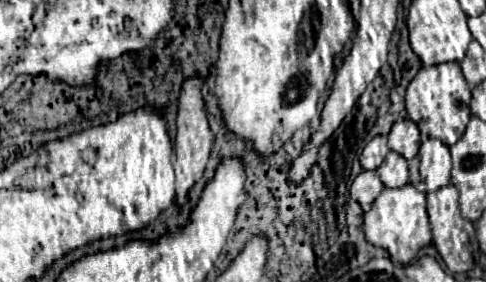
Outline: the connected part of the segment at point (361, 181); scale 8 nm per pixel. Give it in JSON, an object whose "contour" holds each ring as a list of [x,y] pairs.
{"contour":[[[362,171],[350,187],[350,197],[356,199],[364,211],[368,211],[382,189],[384,189],[384,185],[376,171]]]}

